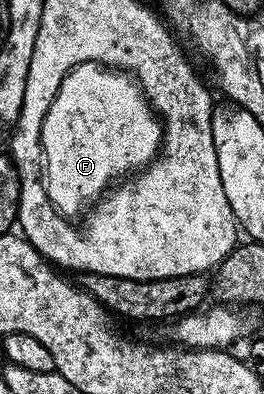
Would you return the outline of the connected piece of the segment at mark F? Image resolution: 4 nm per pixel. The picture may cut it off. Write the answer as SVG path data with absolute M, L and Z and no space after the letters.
M86 62L61 80L61 88L45 112L41 144L47 195L55 211L71 220L98 202L112 184L134 175L157 157L163 145L163 123L130 74Z

